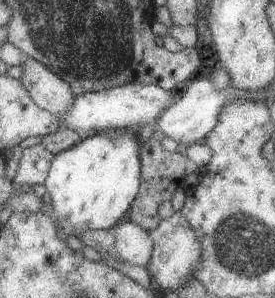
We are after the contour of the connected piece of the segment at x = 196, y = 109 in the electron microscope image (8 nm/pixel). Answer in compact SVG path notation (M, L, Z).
M190 77L190 81L186 81L185 92L180 95L169 109L161 114L158 121L156 121L155 129L162 131L162 133L173 139L180 148L184 148L194 142L202 142L203 137L218 121L218 113L220 109L224 109L226 103L230 101L244 101L252 100L252 95L248 95L244 89L232 87L232 83L225 88L217 88L213 83L209 83L207 77L196 78Z

